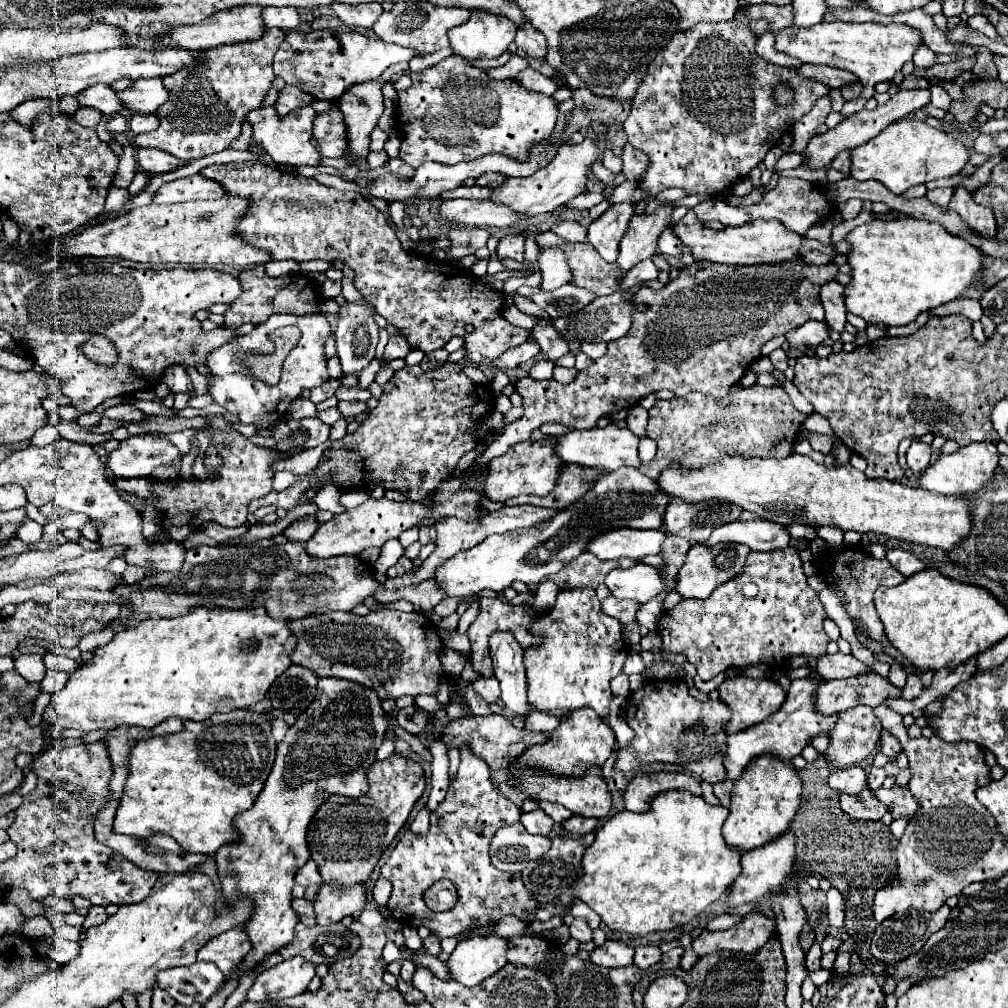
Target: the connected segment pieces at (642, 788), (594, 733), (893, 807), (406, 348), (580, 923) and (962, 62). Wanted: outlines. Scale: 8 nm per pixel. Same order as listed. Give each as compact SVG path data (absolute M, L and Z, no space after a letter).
M643 773L629 781L627 789L623 791L625 809L641 813L647 811L647 803L653 795L669 789L685 789L689 793L701 795L701 785L697 779L685 773Z
M585 707L561 717L561 725L555 731L551 731L549 739L545 743L531 745L529 749L525 749L525 753L519 757L519 763L541 767L543 771L563 777L579 777L593 765L601 767L609 759L613 747L615 747L613 729L607 725L605 719L597 717L593 709Z
M893 787L893 789L877 789L875 791L877 799L893 813L893 819L895 817L901 817L901 815L913 815L917 811L917 799L909 793L909 789L901 789L901 787Z
M399 329L395 335L389 337L389 343L385 347L383 359L386 362L393 361L393 359L403 359L409 351L411 351L411 345L409 345L407 337L403 335L403 331Z
M579 917L579 919L575 919L575 921L571 923L569 931L571 931L571 937L573 937L573 939L577 939L579 943L591 941L591 929L589 929L587 921L585 921L585 919L581 919L581 917Z
M963 57L963 59L957 59L957 61L951 61L951 63L941 63L941 65L935 65L931 67L927 73L923 73L921 69L915 69L913 75L917 77L927 77L927 75L937 75L941 79L947 79L947 81L953 81L959 73L963 71L971 71L975 65L975 57Z

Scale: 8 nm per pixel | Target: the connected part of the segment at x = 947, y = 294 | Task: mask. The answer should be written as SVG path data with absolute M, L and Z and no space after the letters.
M899 217L891 221L873 221L861 227L855 227L847 241L853 245L853 251L847 255L847 263L853 267L851 283L845 287L845 305L847 311L863 317L873 325L907 325L917 319L919 313L943 305L947 301L955 301L971 287L977 291L987 291L983 277L983 253L967 243L961 237L951 235L943 225L929 223L913 217Z

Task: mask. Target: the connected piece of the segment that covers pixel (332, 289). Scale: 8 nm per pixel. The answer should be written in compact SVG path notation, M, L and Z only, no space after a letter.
M325 279L319 289L321 289L321 295L323 295L325 299L335 299L337 295L341 295L341 281Z

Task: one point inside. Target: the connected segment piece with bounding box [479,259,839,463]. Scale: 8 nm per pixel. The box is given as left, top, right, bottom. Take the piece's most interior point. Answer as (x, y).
(700, 332)

